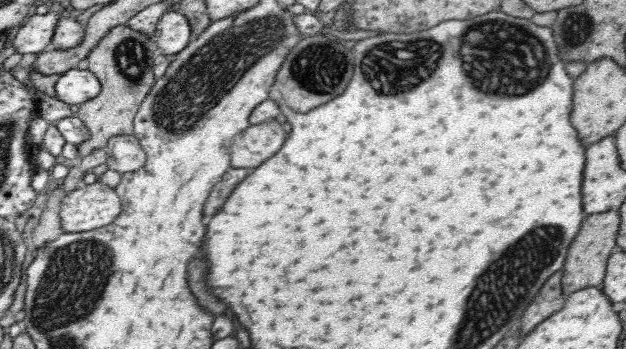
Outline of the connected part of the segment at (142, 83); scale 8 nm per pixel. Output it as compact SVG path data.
M127 25L114 27L91 50L86 57L89 61L88 70L99 80L101 91L97 97L81 103L76 113L85 127L89 128L89 137L76 146L79 160L96 150L105 150L109 138L133 133L134 117L157 81L153 71L157 52L154 38L149 38Z

